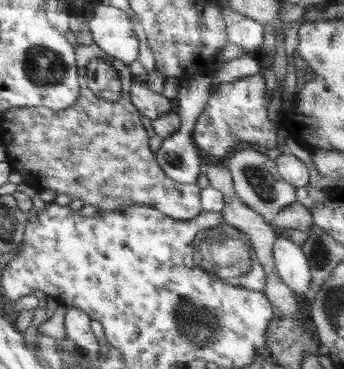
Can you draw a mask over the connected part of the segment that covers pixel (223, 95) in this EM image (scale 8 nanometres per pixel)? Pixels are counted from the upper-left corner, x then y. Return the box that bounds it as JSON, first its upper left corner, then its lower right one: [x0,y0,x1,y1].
[193,73,280,161]

